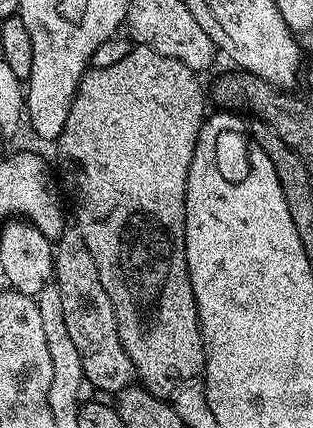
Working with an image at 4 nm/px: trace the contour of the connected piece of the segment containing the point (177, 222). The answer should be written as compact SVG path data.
M133 46L125 58L119 62L112 63L111 66L103 66L102 68L90 67L85 75L81 77L81 83L77 85L77 92L73 96L73 101L69 107L67 114L67 122L63 126L61 135L55 141L57 147L57 156L61 159L61 172L65 175L65 180L69 183L69 192L73 195L73 212L77 215L76 231L80 232L83 242L87 242L87 250L91 250L91 258L95 258L95 266L99 270L99 282L103 282L103 290L107 290L107 298L111 298L111 306L115 314L115 322L119 330L119 338L123 350L127 350L127 358L131 358L133 363L133 371L136 379L149 391L162 398L169 398L178 390L184 389L190 382L196 381L205 370L205 343L201 337L201 320L197 316L197 303L195 302L195 294L191 286L191 278L189 277L189 267L187 266L187 258L185 257L185 191L187 190L187 178L189 177L189 167L191 166L191 158L195 154L195 142L198 134L201 133L201 126L207 119L207 111L205 112L205 96L207 100L207 92L201 89L201 84L197 81L198 73L194 69L187 67L183 62L179 62L175 58L167 58L163 54L159 54L150 48L142 48Z

